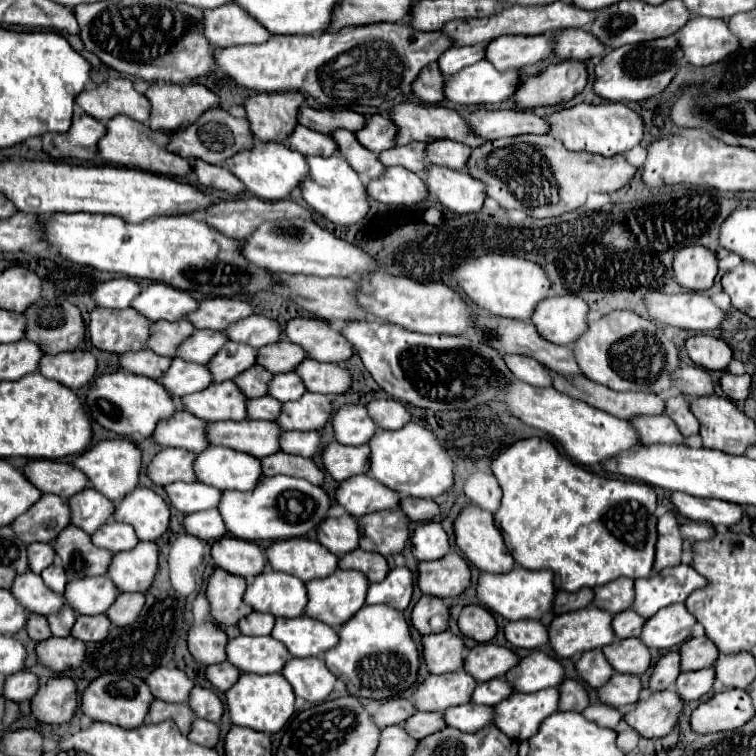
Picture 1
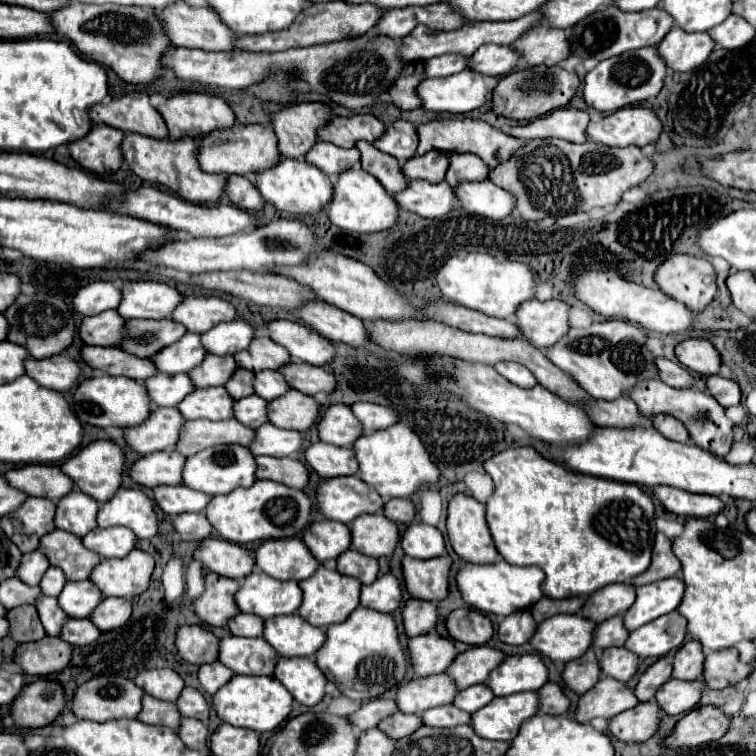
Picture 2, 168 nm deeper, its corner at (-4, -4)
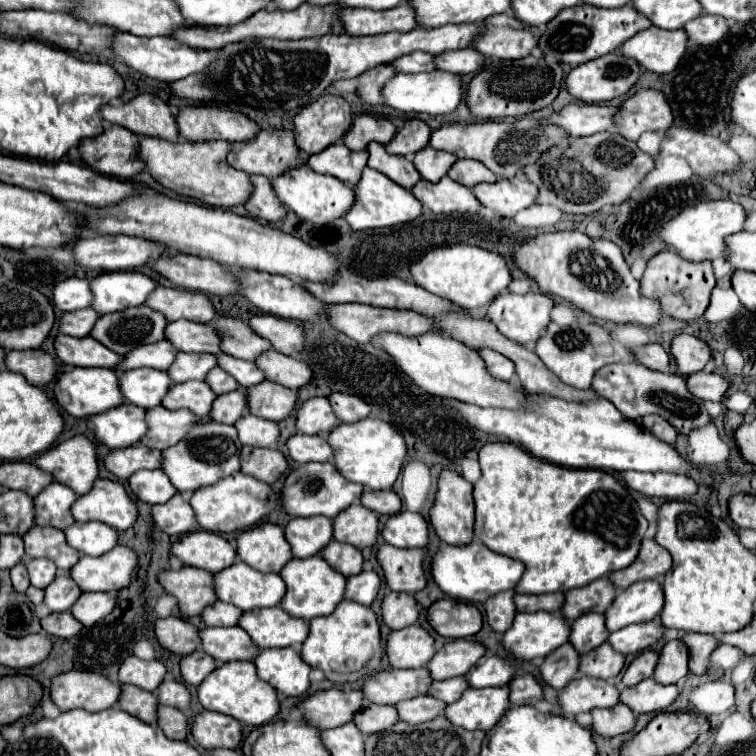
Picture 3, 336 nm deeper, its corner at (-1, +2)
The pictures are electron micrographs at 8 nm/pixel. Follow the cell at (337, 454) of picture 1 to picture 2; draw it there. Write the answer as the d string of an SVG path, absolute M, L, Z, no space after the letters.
M317 442L305 450L305 458L321 478L353 476L359 472L359 462L353 448L339 448L327 442Z

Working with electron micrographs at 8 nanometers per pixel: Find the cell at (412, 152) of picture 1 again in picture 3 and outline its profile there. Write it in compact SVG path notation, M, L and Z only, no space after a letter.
M428 146L414 156L414 166L424 180L438 182L442 176L448 174L456 160L458 158L452 156L450 152L436 152L432 146Z

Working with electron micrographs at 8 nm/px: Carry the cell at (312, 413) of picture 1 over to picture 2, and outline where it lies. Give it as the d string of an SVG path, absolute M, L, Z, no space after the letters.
M291 390L283 398L275 398L267 412L269 422L277 428L305 432L319 420L319 402L299 390Z

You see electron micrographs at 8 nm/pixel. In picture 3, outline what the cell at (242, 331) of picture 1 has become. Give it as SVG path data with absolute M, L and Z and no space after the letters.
M190 320L168 322L164 330L164 338L180 352L220 352L218 334L210 324L196 324Z

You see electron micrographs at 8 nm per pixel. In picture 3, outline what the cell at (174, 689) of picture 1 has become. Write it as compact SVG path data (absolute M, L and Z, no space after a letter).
M128 656L120 666L120 682L134 684L142 690L154 692L164 680L166 668L160 660L140 660L136 656Z

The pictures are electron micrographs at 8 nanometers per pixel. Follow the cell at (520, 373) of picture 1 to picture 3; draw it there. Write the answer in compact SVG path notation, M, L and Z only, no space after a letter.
M484 348L484 350L478 350L480 358L484 360L486 364L486 370L498 378L498 380L504 380L504 382L512 382L514 380L514 364L512 360L508 360L506 356L502 356L500 352L494 352L490 348Z

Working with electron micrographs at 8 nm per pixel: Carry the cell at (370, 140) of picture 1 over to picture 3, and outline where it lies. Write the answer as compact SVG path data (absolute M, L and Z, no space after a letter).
M410 120L404 124L404 128L398 130L392 144L386 144L386 150L390 154L398 154L398 156L416 154L428 146L430 134L432 134L432 130L422 120Z

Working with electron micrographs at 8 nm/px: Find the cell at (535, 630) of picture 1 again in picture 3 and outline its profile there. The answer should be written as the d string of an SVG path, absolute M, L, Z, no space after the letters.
M508 590L508 592L498 592L496 596L490 596L486 602L484 602L484 610L486 610L486 620L488 624L496 630L496 632L506 632L516 616L516 606L514 606L514 600L512 600L514 592Z

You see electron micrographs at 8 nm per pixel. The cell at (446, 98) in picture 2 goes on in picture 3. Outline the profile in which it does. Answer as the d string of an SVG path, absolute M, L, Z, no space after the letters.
M432 70L426 74L396 74L388 84L382 86L382 98L386 106L400 110L400 112L424 112L424 114L448 114L454 112L460 104L464 94L464 86L460 82L460 76Z

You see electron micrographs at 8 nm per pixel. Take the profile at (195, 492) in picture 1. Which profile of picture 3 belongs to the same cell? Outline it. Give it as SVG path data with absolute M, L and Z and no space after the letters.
M138 470L128 478L132 494L146 504L164 504L176 494L168 476L160 470Z

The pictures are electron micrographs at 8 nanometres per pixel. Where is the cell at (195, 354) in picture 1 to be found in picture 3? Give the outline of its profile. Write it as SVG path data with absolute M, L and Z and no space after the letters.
M160 340L154 344L144 344L140 348L134 348L132 352L128 352L120 364L114 368L116 372L126 372L126 370L134 370L134 368L156 368L156 370L168 370L172 360L176 358L176 348L172 348L172 344L168 344L168 340Z

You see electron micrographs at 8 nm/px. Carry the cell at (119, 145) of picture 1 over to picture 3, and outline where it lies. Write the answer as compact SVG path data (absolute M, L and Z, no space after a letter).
M142 138L140 158L158 184L174 190L180 196L188 196L204 202L206 206L230 208L244 204L252 196L252 182L246 172L232 168L226 162L230 142L166 142L162 138Z

